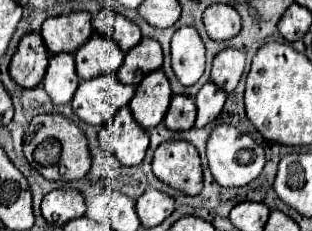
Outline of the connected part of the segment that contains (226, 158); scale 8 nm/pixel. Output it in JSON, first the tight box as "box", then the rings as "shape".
{"box":[206,125,264,187],"shape":[[[218,125],[210,139],[208,139],[208,149],[206,149],[206,157],[208,157],[208,165],[210,171],[216,179],[218,185],[222,187],[244,187],[250,181],[254,181],[262,169],[264,169],[264,149],[250,139],[246,133],[240,133],[238,129],[230,127],[230,125]]]}

